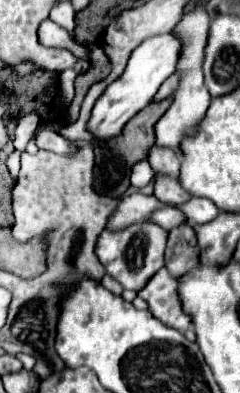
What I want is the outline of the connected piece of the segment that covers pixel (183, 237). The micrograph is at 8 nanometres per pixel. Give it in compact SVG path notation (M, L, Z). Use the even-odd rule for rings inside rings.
M184 220L178 228L170 230L168 234L168 246L166 246L166 268L172 276L182 276L184 272L192 270L198 264L198 244L196 244L196 232Z

